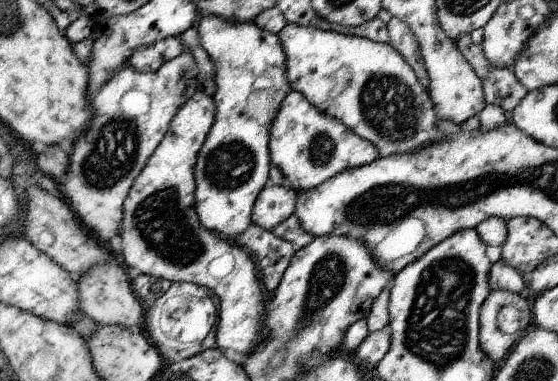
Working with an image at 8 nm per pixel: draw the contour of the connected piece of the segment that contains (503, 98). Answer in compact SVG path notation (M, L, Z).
M469 35L467 47L461 49L473 49L473 69L477 69L477 77L485 81L485 105L497 105L501 107L501 111L509 115L511 109L517 107L521 97L527 93L525 87L519 85L519 81L515 79L513 69L493 65L491 61L487 61L481 45L473 45L469 41Z

